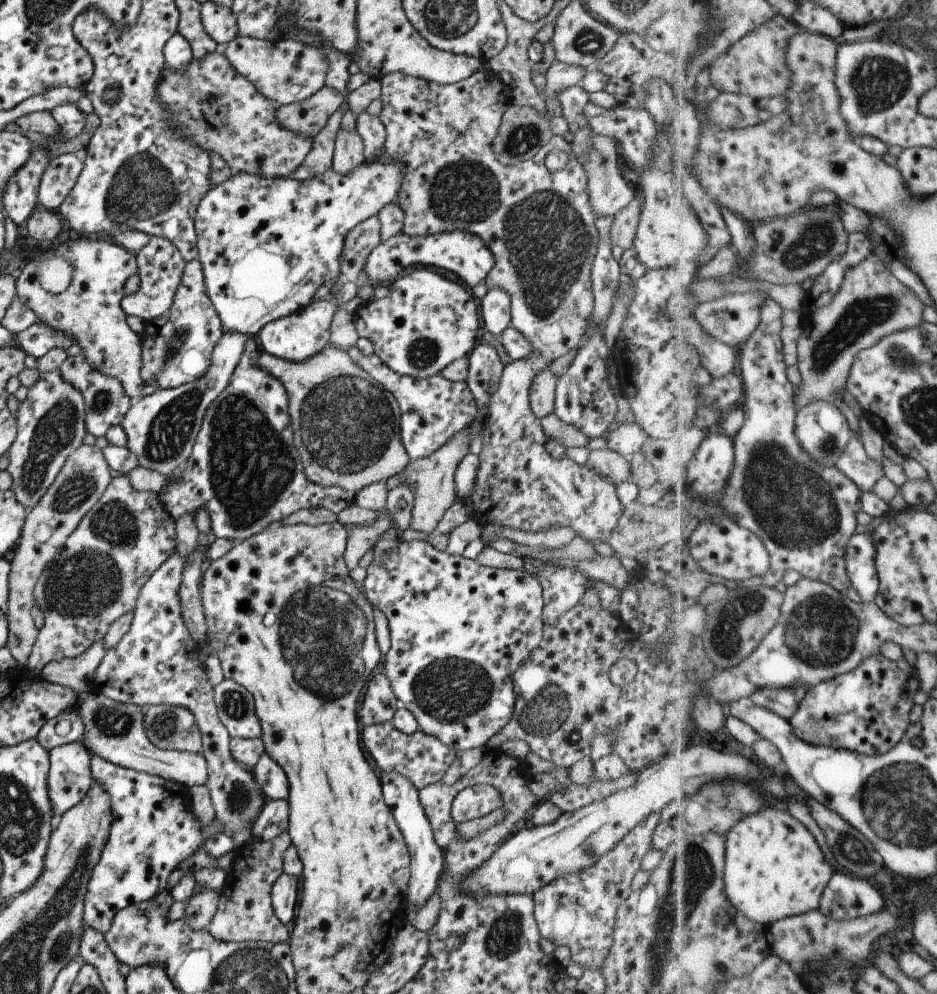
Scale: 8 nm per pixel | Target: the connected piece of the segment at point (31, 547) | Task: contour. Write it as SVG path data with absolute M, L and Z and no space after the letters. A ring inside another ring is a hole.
M81 444L65 459L39 502L26 513L18 541L10 555L6 604L8 635L4 644L19 666L25 666L28 661L38 633L29 613L34 606L35 583L45 564L55 556L65 539L75 530L81 517L101 498L113 475L103 458L102 449L95 445Z

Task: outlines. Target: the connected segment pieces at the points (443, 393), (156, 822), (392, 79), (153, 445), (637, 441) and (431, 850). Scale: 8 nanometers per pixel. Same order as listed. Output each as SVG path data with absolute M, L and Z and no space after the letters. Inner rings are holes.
M354 345L345 350L353 362L388 390L400 408L400 443L411 461L422 459L442 447L456 432L468 425L478 408L464 381L449 382L439 375L414 379L393 372L375 353L364 355Z
M73 707L44 721L35 740L45 750L67 743L81 743L90 756L90 775L93 781L97 781L108 794L112 823L98 863L87 881L82 900L84 924L104 935L108 926L111 926L115 912L124 906L152 899L166 890L168 876L177 863L194 853L209 836L216 832L226 834L226 827L215 818L211 824L201 827L191 814L189 788L184 784L118 767L93 755L84 744L83 733L82 720L78 717L76 707ZM63 719L69 720L70 730L60 736L53 728Z
M480 68L476 73L464 78L456 83L437 85L435 82L427 82L422 78L412 77L403 73L391 73L383 75L380 81L381 110L379 120L383 124L386 137L384 140L383 153L385 153L392 161L397 164L401 163L404 168L404 174L401 179L400 189L398 192L397 204L403 211L403 226L401 232L410 237L420 237L425 235L434 235L449 231L465 231L475 235L479 240L486 244L494 258L493 266L489 269L484 282L487 289L499 289L505 291L510 298L510 325L522 334L531 345L531 352L527 358L509 361L502 368L502 375L499 379L497 390L492 394L487 406L487 415L485 422L481 428L482 448L478 453L479 466L476 472L475 484L473 492L465 499L464 504L469 502L469 506L475 510L477 518L483 518L487 523L499 523L503 527L511 527L517 530L525 531L545 531L549 528L569 526L577 532L583 540L600 540L607 541L611 530L614 530L619 515L623 512L623 506L619 502L616 495L616 487L609 481L604 479L600 474L589 469L585 463L577 464L569 458L561 458L559 460L552 459L550 454L545 450L544 444L547 441L546 435L543 434L540 427L540 420L532 413L528 403L528 392L533 377L538 371L544 371L548 365L559 358L562 354L567 354L573 348L577 349L579 342L586 332L587 322L592 314L593 297L592 284L590 281L590 270L593 257L596 253L598 234L595 228L595 214L592 211L586 185L586 174L582 166L575 160L573 153L570 152L568 143L562 136L553 135L547 144L544 144L535 156L529 160L521 161L516 165L505 166L501 164L492 153L492 140L495 132L500 125L500 118L503 111L508 107L510 101L509 87L499 80L498 75L493 72ZM563 151L568 154L567 165L557 172L548 172L543 165L543 159L549 152Z
M222 333L213 347L211 364L198 379L172 389L157 389L152 394L131 402L119 425L126 436L124 446L135 455L139 467L164 476L183 466L192 451L204 412L227 386L244 351L246 338L239 333Z
M623 423L614 425L604 437L607 449L618 452L629 461L648 436L635 423Z
M393 771L382 774L379 780L383 802L390 810L391 816L407 845L410 856L410 873L408 885L406 886L407 906L419 908L436 892L437 883L442 874L441 868L443 868L442 850L434 843L429 823L418 799L418 790L404 776Z

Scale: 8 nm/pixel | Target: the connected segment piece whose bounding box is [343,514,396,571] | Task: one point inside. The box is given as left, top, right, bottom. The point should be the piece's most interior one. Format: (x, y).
(359, 538)

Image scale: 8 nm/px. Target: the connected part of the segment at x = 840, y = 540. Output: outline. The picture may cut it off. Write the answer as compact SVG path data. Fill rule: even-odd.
M768 297L765 304L762 306L762 321L759 323L758 329L751 335L751 338L738 349L739 361L738 371L744 380L745 401L743 408L746 414L745 424L743 428L734 436L734 449L736 452L736 461L734 462L734 469L730 476L729 484L725 489L723 498L719 500L721 506L725 506L725 512L735 517L741 526L746 526L749 530L754 531L766 543L767 550L770 551L770 569L762 576L761 582L765 586L773 587L775 584L781 582L781 578L785 576L787 570L795 570L803 577L819 579L826 582L828 585L833 585L837 590L846 594L847 588L852 586L850 574L846 569L846 552L850 544L851 537L855 528L859 526L857 522L857 514L862 511L862 490L838 467L827 467L819 461L816 461L799 442L797 436L797 420L798 408L795 387L789 378L787 378L787 364L785 364L785 356L783 356L783 340L781 340L781 330L783 330L783 308L779 306L775 300Z

